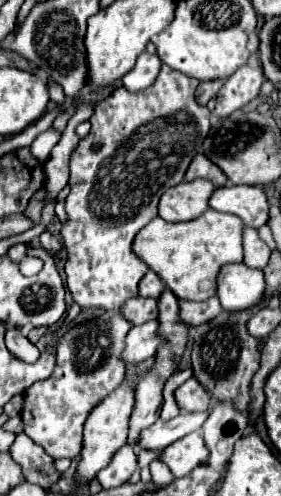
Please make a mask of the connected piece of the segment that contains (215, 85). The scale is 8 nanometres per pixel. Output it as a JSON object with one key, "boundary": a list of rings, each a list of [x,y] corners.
{"boundary":[[[212,80],[212,82],[200,82],[200,86],[196,88],[196,102],[200,102],[200,106],[206,106],[210,98],[214,98],[220,90],[220,86],[224,84],[224,80]]]}

